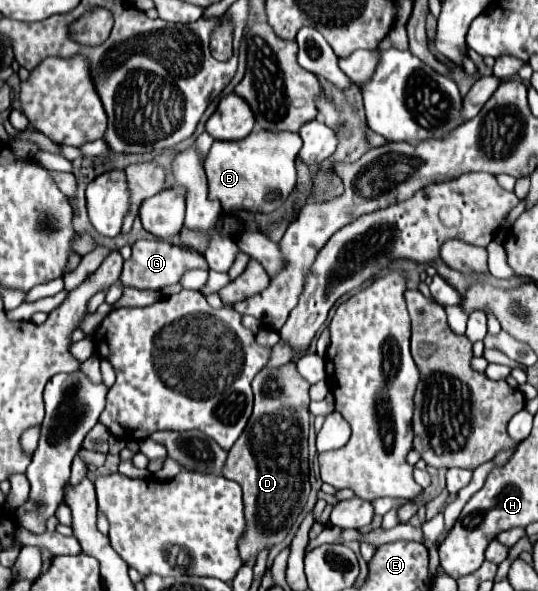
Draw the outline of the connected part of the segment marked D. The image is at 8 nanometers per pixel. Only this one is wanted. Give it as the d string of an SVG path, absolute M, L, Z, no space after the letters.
M285 364L275 372L263 368L253 380L253 394L253 414L229 450L223 468L223 476L239 482L243 488L245 532L239 540L239 556L243 562L259 556L267 546L285 540L311 492L307 464L309 384L299 376L295 364Z

